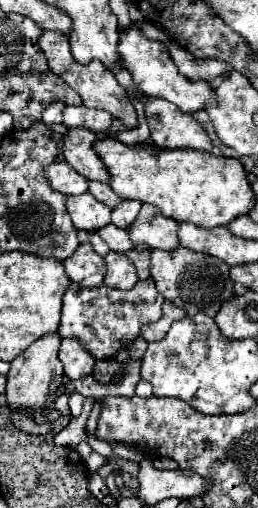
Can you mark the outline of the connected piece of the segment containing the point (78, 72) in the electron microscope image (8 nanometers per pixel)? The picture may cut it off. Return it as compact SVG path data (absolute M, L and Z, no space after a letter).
M45 31L39 39L39 45L47 57L49 69L51 73L59 75L61 79L65 79L83 99L85 107L93 107L93 109L103 109L109 111L115 119L119 119L127 129L137 127L137 113L131 105L131 101L127 99L127 93L123 91L123 87L117 83L115 75L109 69L103 69L103 65L99 65L99 61L91 61L91 65L79 65L69 51L69 39L61 33L55 31Z

